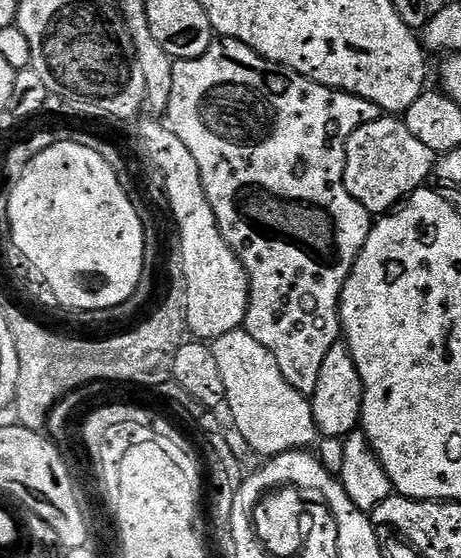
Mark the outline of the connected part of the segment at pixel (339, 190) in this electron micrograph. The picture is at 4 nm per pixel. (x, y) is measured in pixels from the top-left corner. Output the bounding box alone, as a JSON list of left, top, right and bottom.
[165,37,381,395]

